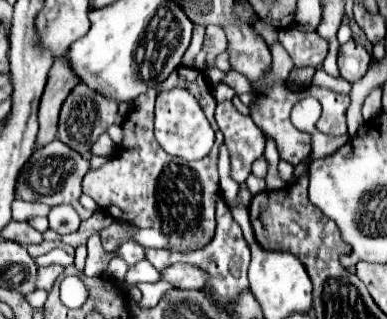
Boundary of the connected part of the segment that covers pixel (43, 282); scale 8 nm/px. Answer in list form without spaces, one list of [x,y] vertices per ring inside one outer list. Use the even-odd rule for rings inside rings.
[[[47,265],[47,267],[39,267],[39,273],[37,273],[37,287],[39,289],[45,289],[49,291],[55,283],[55,279],[63,273],[65,267],[61,265]]]

